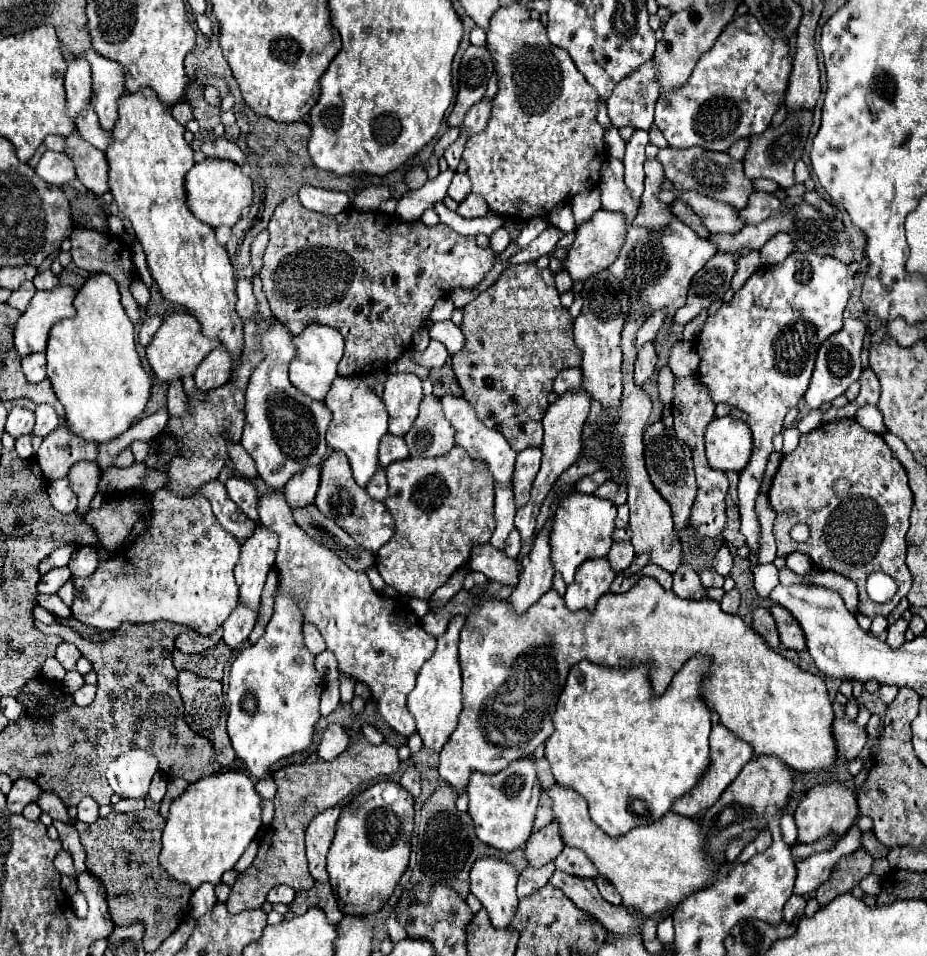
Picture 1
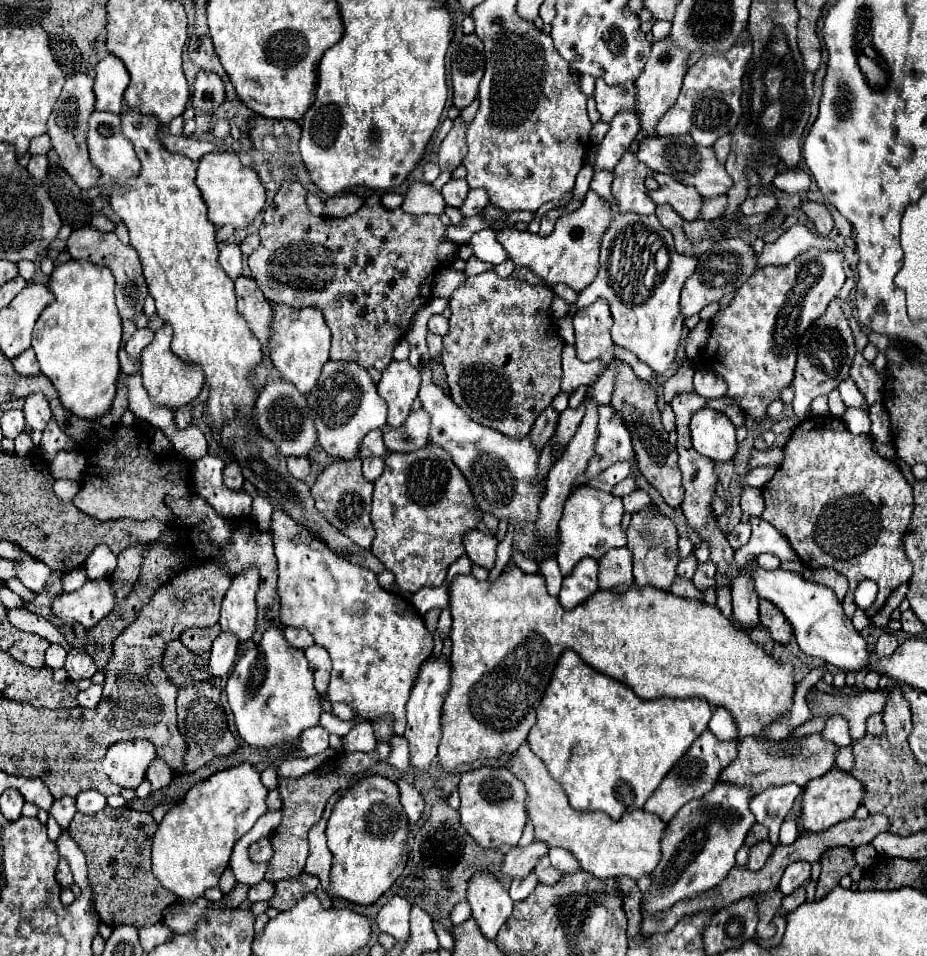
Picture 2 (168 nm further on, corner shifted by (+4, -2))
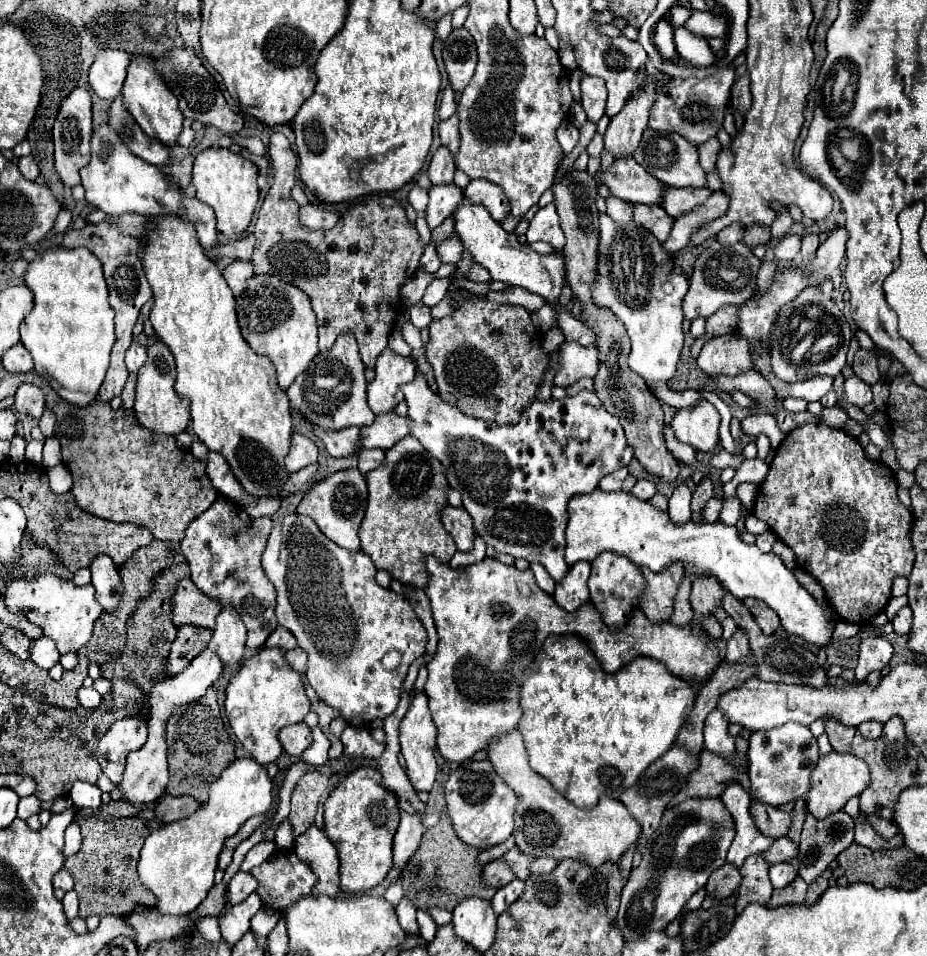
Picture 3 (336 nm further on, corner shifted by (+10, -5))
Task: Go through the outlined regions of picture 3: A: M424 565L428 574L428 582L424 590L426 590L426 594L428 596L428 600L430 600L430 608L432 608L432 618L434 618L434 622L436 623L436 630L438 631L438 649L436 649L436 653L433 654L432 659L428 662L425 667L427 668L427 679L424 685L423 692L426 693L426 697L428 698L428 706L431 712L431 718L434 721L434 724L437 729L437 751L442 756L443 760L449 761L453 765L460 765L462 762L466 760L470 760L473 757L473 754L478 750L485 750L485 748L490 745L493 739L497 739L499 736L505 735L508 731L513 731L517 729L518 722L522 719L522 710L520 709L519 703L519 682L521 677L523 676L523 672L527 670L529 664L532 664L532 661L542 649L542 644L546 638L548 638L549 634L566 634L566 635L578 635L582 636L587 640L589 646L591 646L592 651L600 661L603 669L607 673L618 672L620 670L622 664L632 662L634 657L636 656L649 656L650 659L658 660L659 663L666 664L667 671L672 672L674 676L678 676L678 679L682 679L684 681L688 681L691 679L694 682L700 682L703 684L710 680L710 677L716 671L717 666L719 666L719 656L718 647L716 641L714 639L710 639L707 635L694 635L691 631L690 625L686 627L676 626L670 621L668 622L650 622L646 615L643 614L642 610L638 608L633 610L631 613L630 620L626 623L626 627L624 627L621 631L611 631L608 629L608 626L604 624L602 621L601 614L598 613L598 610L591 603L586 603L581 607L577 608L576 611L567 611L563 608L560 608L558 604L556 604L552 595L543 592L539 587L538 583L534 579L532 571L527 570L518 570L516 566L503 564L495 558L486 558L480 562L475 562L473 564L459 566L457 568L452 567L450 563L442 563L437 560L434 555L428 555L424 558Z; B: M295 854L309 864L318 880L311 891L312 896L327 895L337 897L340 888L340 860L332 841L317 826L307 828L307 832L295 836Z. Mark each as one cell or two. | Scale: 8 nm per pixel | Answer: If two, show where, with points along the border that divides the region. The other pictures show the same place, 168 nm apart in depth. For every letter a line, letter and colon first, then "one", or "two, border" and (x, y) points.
A: one
B: one

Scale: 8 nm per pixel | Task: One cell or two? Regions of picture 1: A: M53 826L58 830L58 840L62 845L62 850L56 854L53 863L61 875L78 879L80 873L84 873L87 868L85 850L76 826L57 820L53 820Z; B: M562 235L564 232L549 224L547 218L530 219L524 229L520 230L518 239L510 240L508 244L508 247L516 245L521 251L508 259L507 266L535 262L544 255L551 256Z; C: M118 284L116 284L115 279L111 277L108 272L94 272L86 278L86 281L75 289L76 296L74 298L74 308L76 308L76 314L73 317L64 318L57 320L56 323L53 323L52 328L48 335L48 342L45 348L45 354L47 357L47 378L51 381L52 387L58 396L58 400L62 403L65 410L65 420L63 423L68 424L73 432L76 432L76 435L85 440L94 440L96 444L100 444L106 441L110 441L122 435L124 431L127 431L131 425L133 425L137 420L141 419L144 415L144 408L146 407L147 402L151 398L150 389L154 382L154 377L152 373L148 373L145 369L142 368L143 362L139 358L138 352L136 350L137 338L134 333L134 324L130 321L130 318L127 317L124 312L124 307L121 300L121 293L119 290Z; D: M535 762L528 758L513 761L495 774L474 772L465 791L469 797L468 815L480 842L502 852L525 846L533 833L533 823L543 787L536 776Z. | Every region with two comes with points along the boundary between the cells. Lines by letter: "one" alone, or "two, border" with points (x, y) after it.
A: two, border (62, 850), (65, 850), (71, 856), (75, 876)
B: two, border (549, 225), (535, 237), (521, 250)
C: one
D: one

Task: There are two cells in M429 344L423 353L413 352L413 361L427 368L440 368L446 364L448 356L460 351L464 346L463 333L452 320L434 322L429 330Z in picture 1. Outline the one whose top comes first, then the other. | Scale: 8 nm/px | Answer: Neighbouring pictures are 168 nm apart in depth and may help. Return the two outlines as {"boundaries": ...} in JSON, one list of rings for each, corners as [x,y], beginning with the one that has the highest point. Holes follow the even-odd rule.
{"boundaries":[[[[452,320],[434,322],[430,326],[429,334],[431,339],[445,345],[449,356],[460,351],[464,346],[463,333],[459,325],[454,324]]],[[[431,339],[423,353],[413,352],[412,355],[413,361],[430,370],[443,367],[446,364],[449,353],[444,344],[441,344],[440,341],[436,341],[435,339]]]]}

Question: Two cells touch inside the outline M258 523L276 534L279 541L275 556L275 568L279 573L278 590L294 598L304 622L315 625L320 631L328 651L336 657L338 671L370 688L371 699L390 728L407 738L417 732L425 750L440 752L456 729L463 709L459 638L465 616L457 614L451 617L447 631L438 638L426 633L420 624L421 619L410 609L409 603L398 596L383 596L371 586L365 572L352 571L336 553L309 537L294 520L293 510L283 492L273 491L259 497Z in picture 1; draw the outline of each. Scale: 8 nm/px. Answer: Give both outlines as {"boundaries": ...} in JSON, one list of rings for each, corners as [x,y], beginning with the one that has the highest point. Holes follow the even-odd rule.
{"boundaries":[[[[273,491],[259,497],[258,523],[276,534],[279,541],[275,556],[275,568],[279,573],[278,590],[283,595],[294,598],[304,622],[315,625],[320,631],[328,651],[336,657],[338,671],[354,682],[364,683],[370,688],[371,699],[375,701],[380,715],[390,724],[390,728],[407,738],[415,733],[416,723],[407,709],[406,699],[410,691],[414,690],[423,663],[434,654],[437,637],[422,629],[421,619],[404,599],[383,596],[371,586],[365,572],[352,571],[336,553],[309,537],[294,520],[293,510],[283,492]]],[[[457,614],[451,617],[447,631],[437,638],[434,654],[423,663],[414,690],[410,691],[406,699],[407,709],[416,723],[416,732],[425,750],[442,750],[442,746],[448,742],[448,738],[456,729],[458,717],[463,709],[459,638],[464,623],[465,616]]]]}

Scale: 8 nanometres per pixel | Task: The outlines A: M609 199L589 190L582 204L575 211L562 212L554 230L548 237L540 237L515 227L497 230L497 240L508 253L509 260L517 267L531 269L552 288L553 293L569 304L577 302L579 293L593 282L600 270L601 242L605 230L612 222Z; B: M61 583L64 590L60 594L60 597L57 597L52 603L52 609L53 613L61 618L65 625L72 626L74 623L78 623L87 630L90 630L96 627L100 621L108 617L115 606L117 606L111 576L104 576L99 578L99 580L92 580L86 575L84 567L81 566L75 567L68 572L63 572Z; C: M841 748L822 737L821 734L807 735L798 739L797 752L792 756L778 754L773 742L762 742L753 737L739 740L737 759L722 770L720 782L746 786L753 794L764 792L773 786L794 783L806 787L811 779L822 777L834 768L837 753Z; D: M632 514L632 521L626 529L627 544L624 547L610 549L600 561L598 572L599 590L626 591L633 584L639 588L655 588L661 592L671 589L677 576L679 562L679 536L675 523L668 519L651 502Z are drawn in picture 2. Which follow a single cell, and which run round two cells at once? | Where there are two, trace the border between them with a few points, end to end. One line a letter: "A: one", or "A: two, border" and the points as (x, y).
A: two, border (551, 287), (558, 283), (565, 283), (578, 293)
B: two, border (89, 578), (77, 589), (71, 592), (62, 592)
C: one
D: two, border (625, 545), (632, 555), (632, 575), (635, 583)

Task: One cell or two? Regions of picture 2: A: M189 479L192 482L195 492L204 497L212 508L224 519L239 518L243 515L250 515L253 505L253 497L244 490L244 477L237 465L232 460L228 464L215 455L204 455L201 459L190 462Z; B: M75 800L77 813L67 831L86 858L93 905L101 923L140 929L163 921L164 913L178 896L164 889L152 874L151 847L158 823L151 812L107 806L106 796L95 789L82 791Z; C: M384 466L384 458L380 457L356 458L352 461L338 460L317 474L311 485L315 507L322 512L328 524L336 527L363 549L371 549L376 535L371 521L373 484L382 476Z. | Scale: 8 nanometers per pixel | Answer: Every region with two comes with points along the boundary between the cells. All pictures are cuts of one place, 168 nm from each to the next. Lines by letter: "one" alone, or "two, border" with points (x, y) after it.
A: two, border (226, 464), (222, 472), (222, 481), (231, 490), (244, 491)
B: two, border (107, 806), (91, 815), (77, 813)
C: two, border (361, 459), (362, 475), (372, 484)

